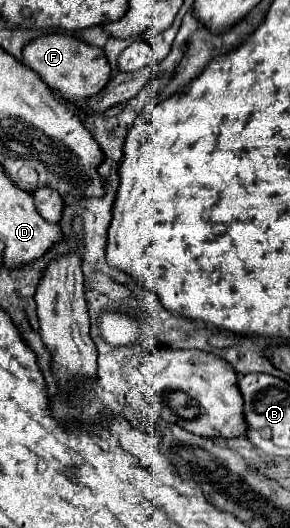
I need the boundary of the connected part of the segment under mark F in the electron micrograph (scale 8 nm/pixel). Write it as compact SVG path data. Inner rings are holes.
M51 33L51 35L31 41L23 49L23 63L29 69L33 69L51 89L59 91L69 101L97 95L111 79L111 67L105 59L103 49L91 47L91 45L87 45L75 37L63 35L63 33Z

